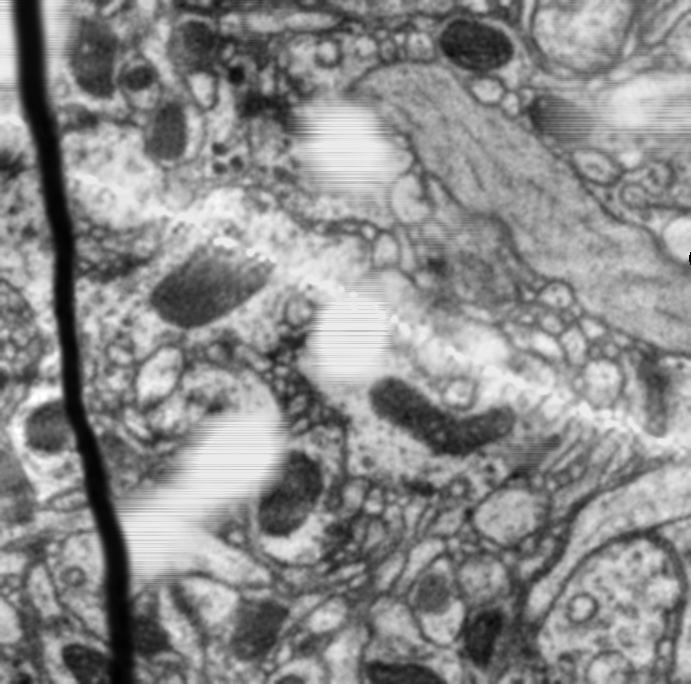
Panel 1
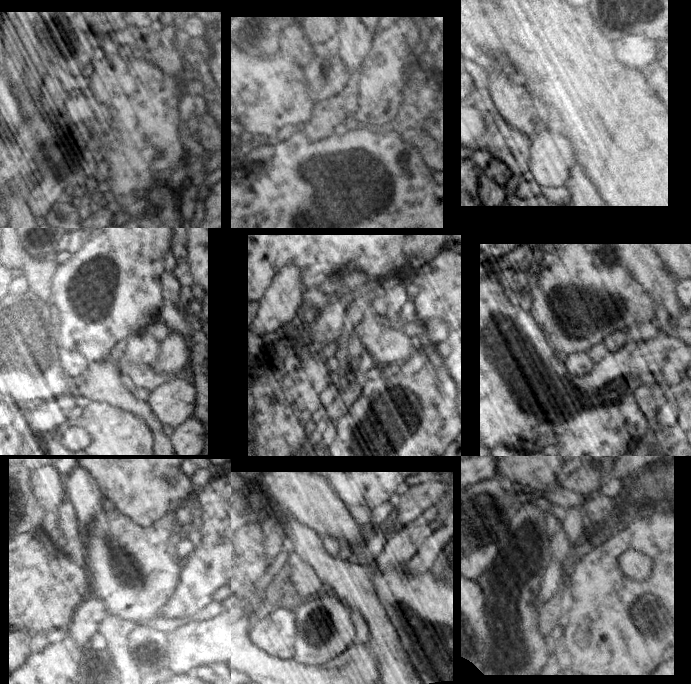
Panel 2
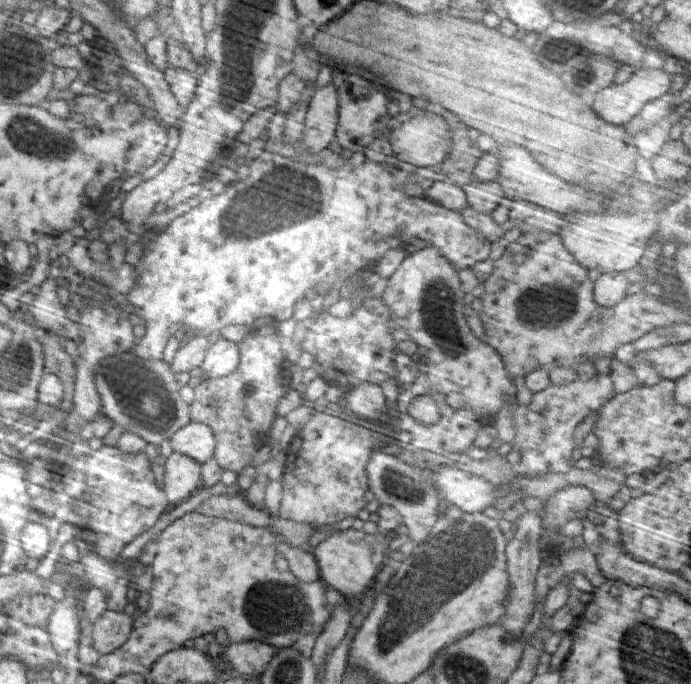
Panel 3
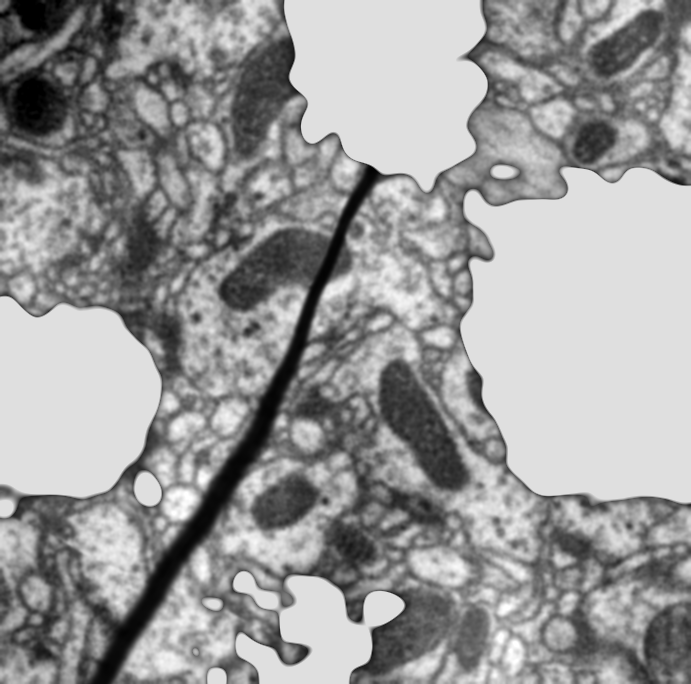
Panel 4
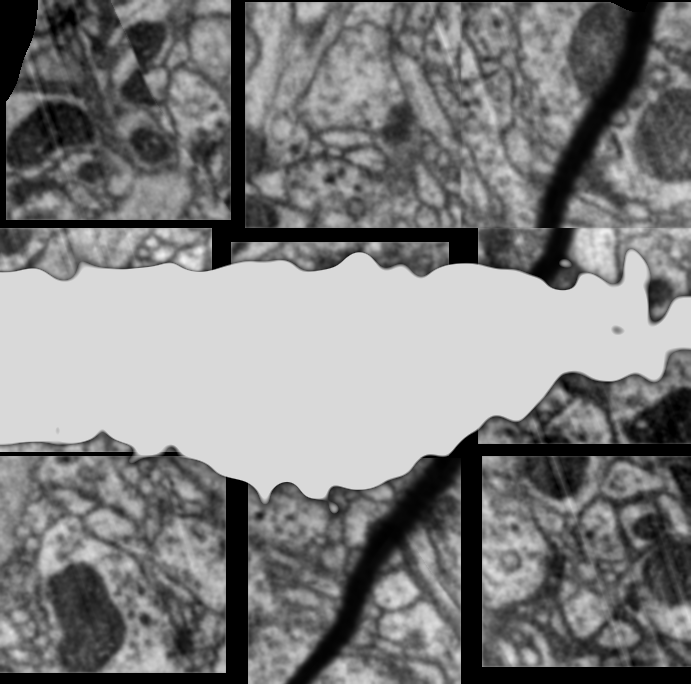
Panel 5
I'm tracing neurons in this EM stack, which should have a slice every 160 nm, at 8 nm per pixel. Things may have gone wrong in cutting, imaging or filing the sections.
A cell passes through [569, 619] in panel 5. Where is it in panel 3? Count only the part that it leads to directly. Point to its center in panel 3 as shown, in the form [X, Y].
[183, 670]

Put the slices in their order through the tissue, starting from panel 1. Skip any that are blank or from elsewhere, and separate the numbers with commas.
1, 2, 4, 3, 5

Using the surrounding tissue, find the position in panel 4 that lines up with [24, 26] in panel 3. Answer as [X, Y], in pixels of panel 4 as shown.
[48, 71]

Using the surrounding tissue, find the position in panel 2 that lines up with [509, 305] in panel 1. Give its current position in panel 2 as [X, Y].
[648, 294]

